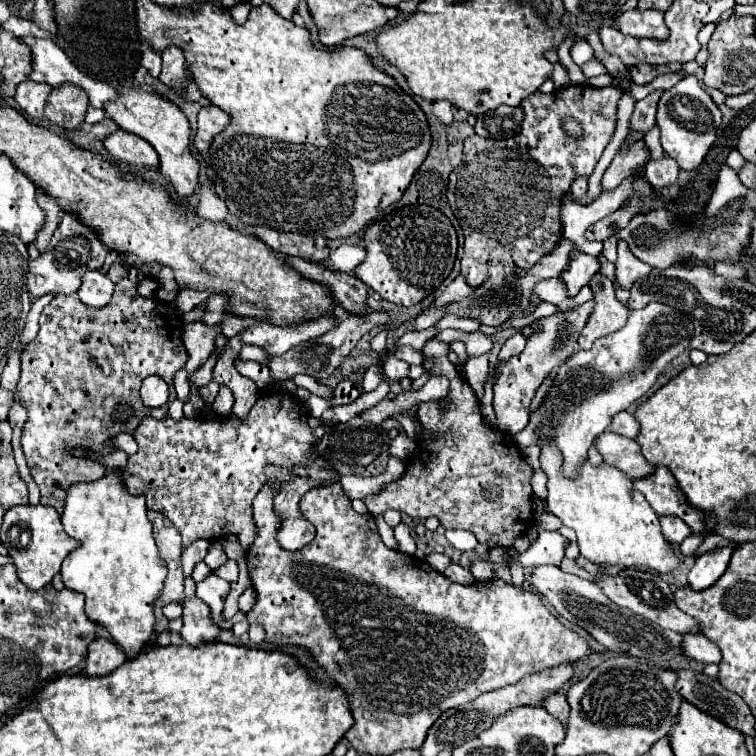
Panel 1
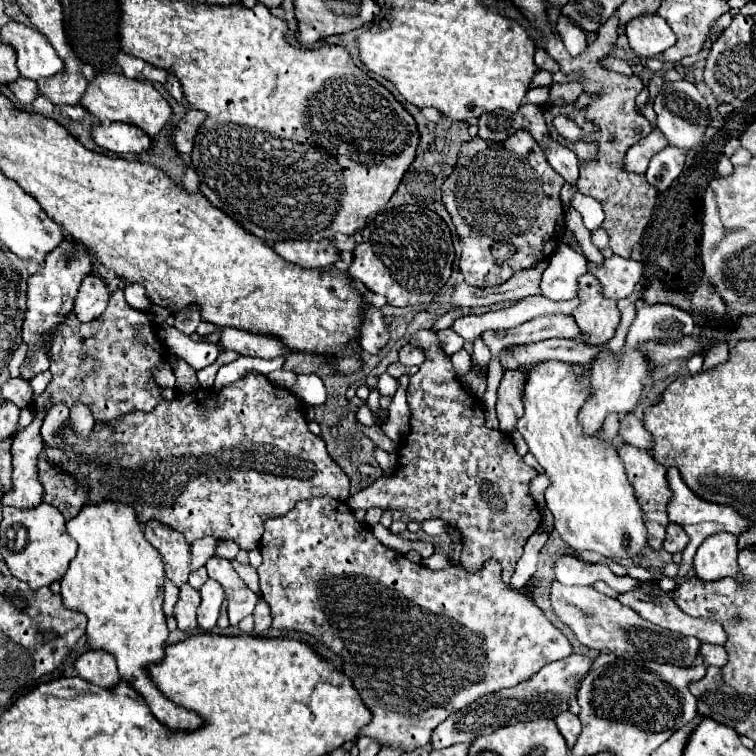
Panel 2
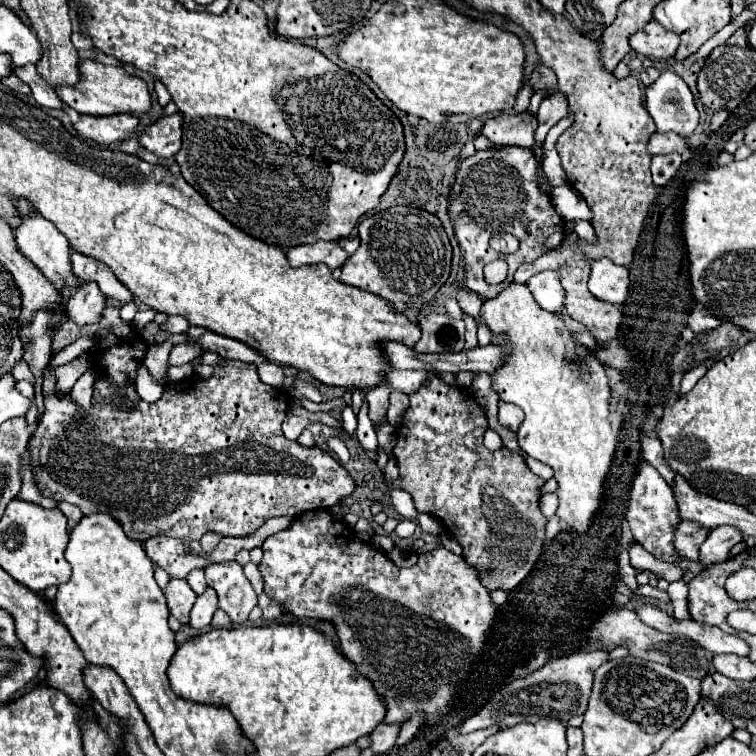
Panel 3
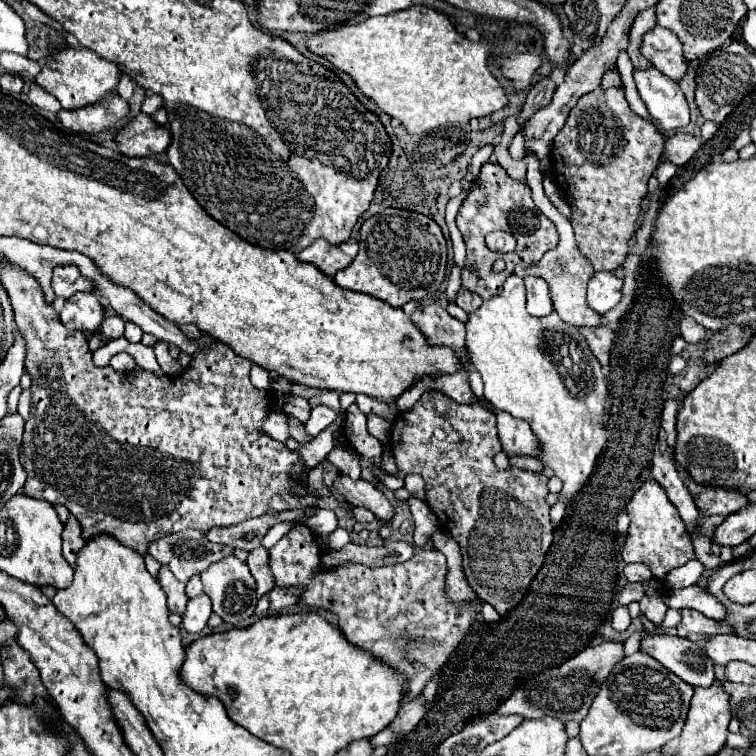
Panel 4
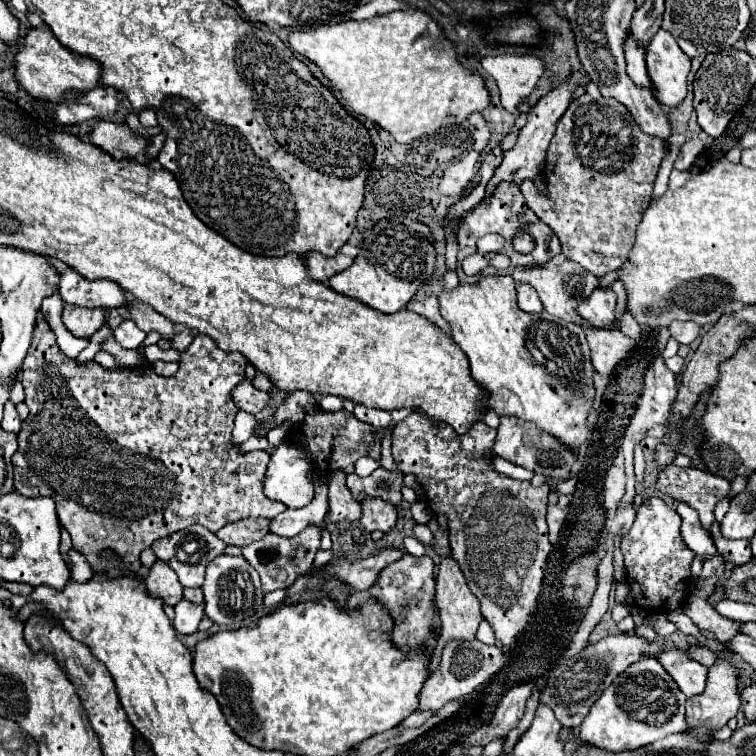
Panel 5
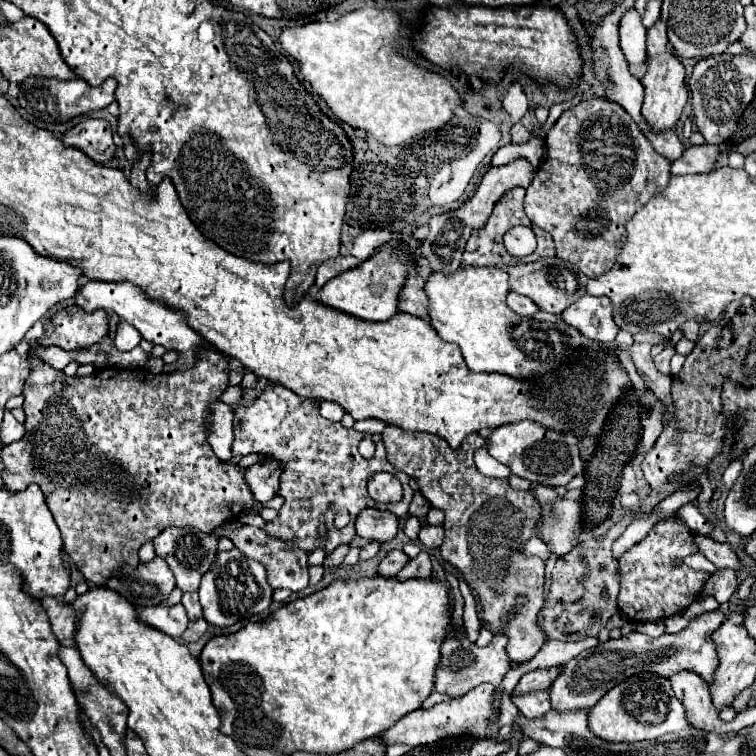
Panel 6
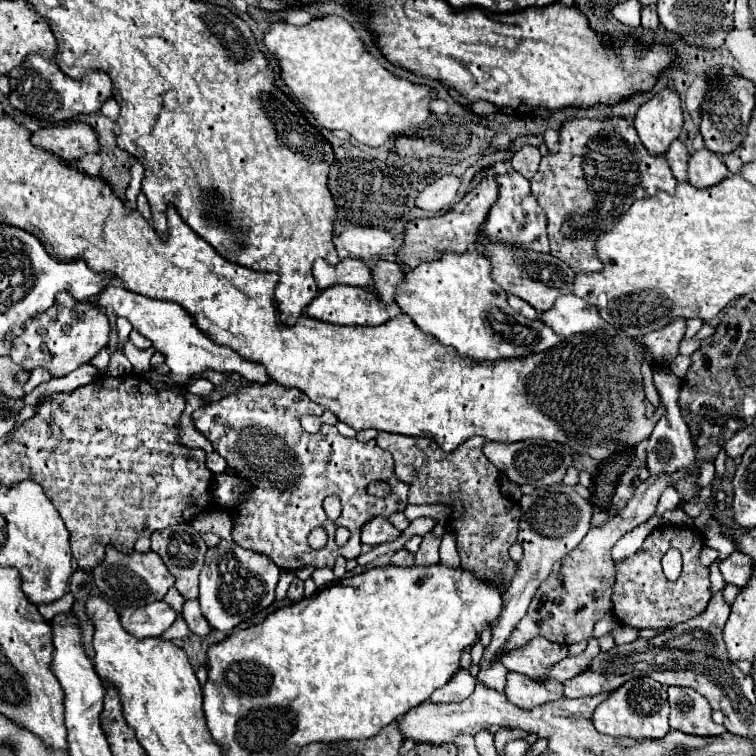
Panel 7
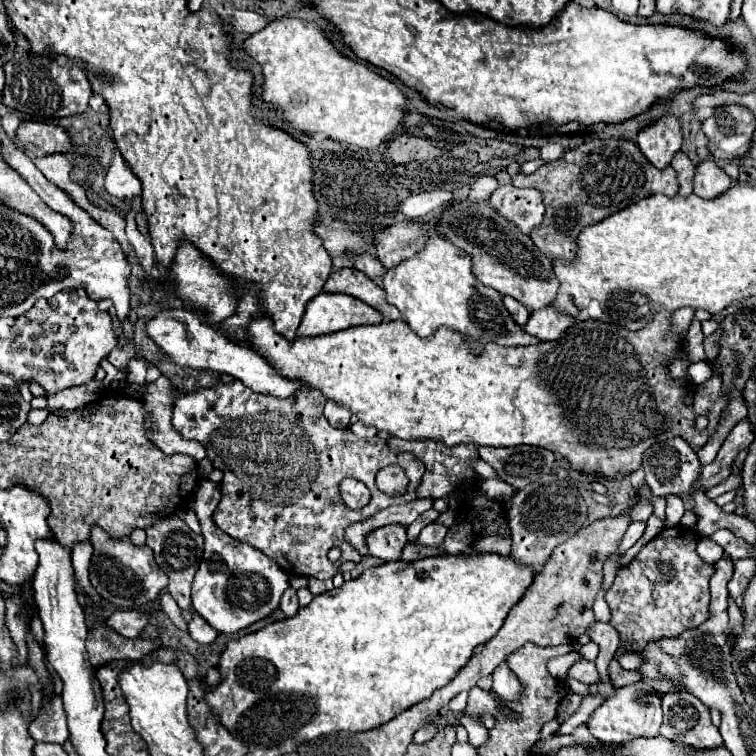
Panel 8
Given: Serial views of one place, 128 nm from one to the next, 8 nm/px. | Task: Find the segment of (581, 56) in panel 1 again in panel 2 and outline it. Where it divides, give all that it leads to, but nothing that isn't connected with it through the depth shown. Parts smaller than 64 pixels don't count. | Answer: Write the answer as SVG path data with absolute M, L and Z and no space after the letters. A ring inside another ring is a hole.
M560 16L560 20L558 20L558 32L560 32L560 38L562 38L564 46L568 48L568 52L572 56L578 56L588 46L588 40L586 40L584 32L580 28L576 28L566 16Z

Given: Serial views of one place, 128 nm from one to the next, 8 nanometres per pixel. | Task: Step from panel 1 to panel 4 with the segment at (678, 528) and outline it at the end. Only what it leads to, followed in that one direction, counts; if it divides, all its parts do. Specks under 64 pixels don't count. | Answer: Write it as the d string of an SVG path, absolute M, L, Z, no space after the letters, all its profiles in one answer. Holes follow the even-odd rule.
M700 516L696 524L696 532L690 534L692 546L694 546L694 556L700 560L706 568L718 568L722 560L712 552L712 534L714 530L724 522L722 516Z

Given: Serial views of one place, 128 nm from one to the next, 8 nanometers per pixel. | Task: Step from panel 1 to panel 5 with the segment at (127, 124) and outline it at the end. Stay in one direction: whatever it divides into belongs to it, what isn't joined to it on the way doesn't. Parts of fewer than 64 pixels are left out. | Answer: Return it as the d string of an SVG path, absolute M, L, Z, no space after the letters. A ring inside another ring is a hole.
M32 28L28 36L24 38L24 46L16 54L16 80L18 84L28 90L28 94L50 100L50 102L64 102L66 92L76 92L76 96L82 96L84 92L90 92L100 84L102 68L100 62L90 56L80 56L76 52L70 52L60 44L54 34L48 28Z

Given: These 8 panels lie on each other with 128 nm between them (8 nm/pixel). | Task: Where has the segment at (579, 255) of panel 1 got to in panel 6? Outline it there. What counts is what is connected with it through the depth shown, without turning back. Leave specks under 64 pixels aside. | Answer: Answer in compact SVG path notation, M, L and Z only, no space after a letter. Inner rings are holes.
M510 292L510 294L508 294L508 306L510 306L514 312L522 314L522 316L534 316L534 314L538 312L536 304L534 304L532 300L528 300L528 296L520 296L520 294L516 294L516 292Z

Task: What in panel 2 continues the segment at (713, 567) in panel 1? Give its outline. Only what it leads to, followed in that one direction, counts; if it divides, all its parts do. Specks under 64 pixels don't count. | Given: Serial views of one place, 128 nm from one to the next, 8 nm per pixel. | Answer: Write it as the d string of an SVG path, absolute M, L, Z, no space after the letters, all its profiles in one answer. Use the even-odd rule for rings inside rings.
M718 532L702 542L694 556L694 572L704 582L738 574L738 540L730 532Z

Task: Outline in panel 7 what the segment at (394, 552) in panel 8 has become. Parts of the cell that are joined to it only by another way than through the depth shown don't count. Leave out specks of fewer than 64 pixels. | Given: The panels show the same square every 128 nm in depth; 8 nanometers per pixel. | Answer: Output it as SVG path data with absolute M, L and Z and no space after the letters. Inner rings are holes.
M376 516L370 524L364 524L364 528L362 528L362 542L370 544L370 546L392 542L398 536L400 536L400 530L396 530L392 526L392 522L384 516Z

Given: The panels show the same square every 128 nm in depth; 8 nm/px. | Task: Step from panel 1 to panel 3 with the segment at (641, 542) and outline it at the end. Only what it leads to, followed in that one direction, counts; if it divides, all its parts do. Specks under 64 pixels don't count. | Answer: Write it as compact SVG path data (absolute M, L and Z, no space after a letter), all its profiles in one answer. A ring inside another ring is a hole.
M512 282L512 286L508 286L496 298L486 300L482 304L480 316L488 324L492 334L506 332L510 336L510 356L506 358L504 366L492 374L492 382L494 390L500 394L500 400L512 402L524 410L524 422L518 430L520 448L528 456L540 460L542 464L554 470L554 478L558 482L556 494L560 500L556 516L560 518L560 522L564 522L568 530L588 532L588 528L592 528L594 524L596 514L600 514L604 508L606 480L616 454L616 438L608 422L610 386L604 374L604 366L588 352L586 346L578 344L570 336L570 330L562 324L562 320L556 314L544 312L536 304L528 286L524 284Z

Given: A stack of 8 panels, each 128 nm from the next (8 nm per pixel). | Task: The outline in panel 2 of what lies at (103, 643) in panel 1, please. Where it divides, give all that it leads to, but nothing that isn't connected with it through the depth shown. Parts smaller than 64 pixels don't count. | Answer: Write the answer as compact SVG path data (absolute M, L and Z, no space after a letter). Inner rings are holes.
M88 650L76 660L76 670L78 676L100 686L100 688L112 688L118 680L118 668L116 668L116 658L108 652L100 650Z

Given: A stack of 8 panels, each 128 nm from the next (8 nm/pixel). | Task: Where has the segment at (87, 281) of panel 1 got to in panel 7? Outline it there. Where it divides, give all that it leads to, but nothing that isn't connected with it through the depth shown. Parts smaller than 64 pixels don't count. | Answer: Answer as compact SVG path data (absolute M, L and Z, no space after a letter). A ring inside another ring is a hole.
M62 292L58 294L56 304L48 308L48 312L34 316L26 324L24 332L12 340L10 358L22 364L26 370L44 366L56 378L60 378L90 362L98 354L98 350L108 344L108 334L110 328L104 310L96 308L92 302L74 300L68 292Z

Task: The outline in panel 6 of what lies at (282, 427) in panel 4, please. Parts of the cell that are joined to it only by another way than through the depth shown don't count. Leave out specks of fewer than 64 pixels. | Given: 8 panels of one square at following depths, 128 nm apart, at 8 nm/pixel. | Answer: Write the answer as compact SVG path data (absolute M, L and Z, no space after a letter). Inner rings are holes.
M218 402L212 408L208 442L210 442L214 454L220 460L230 460L232 458L232 440L234 440L234 432L232 432L232 406L228 406L224 402Z

